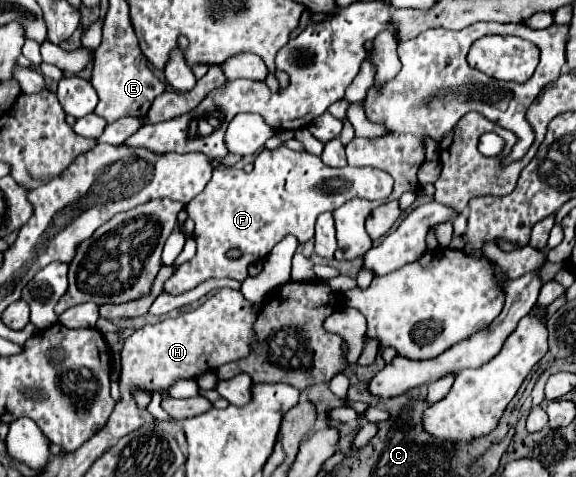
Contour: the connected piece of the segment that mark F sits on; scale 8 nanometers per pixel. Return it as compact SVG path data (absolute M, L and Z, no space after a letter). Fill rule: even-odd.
M288 147L276 151L262 149L254 161L252 173L234 167L214 169L206 189L186 205L190 219L196 221L196 255L176 269L176 273L164 283L164 291L170 295L182 295L210 277L244 281L248 277L248 265L262 261L286 235L296 237L298 245L310 241L320 213L334 211L354 197L386 199L390 193L392 177L382 169L350 165L332 169L324 165L320 157L306 151L292 151ZM232 247L244 253L236 261L228 261L226 257L226 251Z

